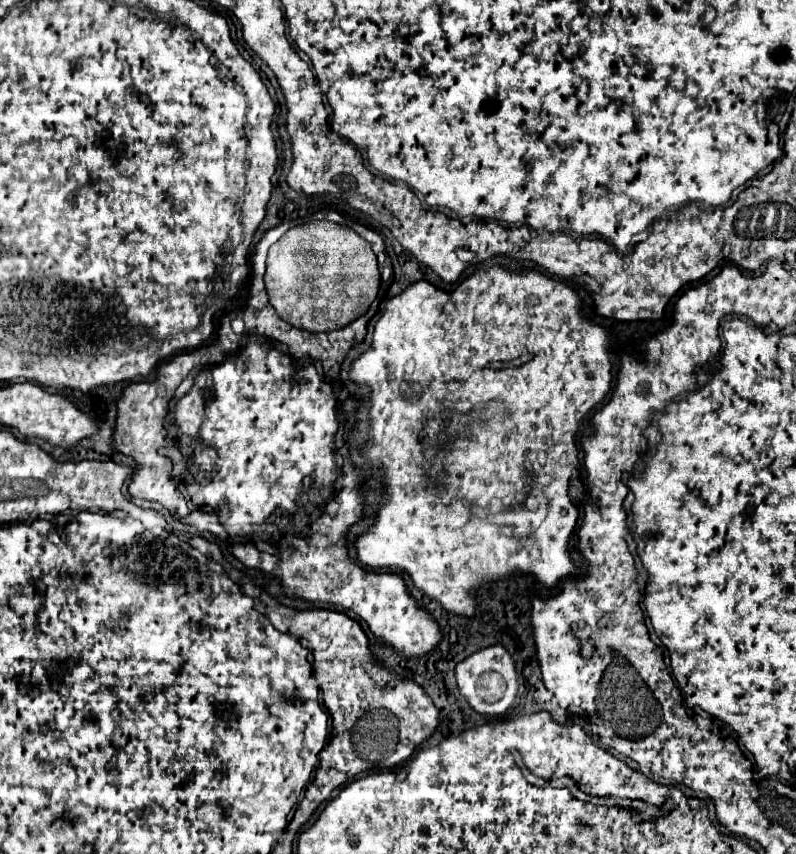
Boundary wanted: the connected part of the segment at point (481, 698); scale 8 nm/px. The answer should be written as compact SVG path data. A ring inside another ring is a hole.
M493 644L471 654L469 658L457 664L455 674L457 674L459 692L467 698L471 708L479 714L489 714L489 716L505 714L511 708L518 693L519 673L515 670L511 654L501 644Z

